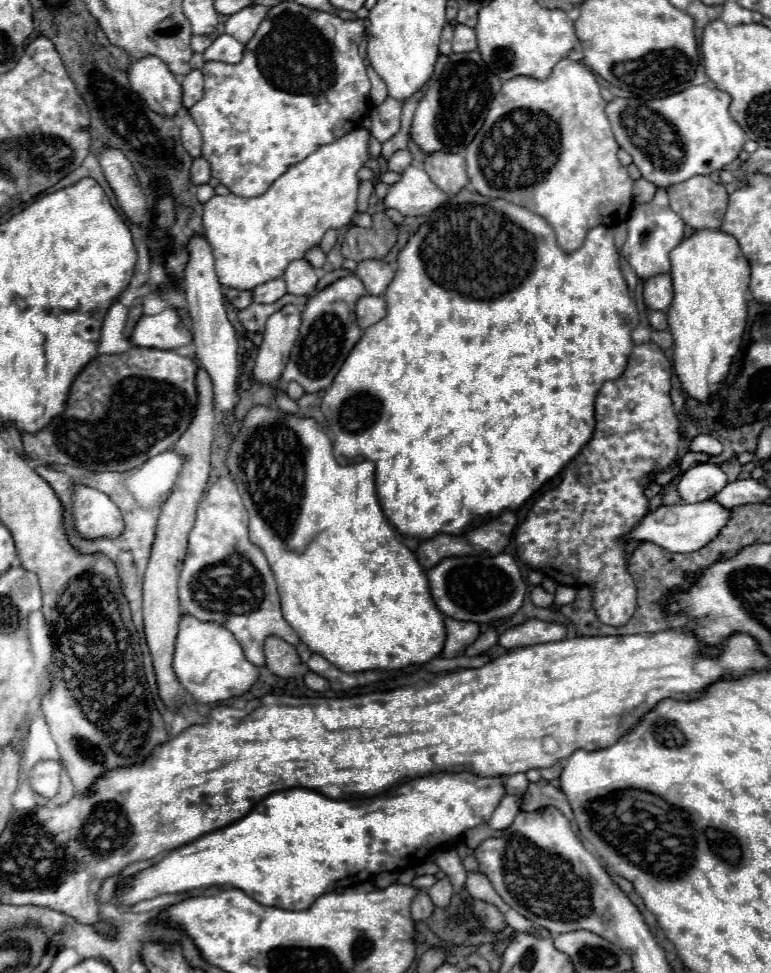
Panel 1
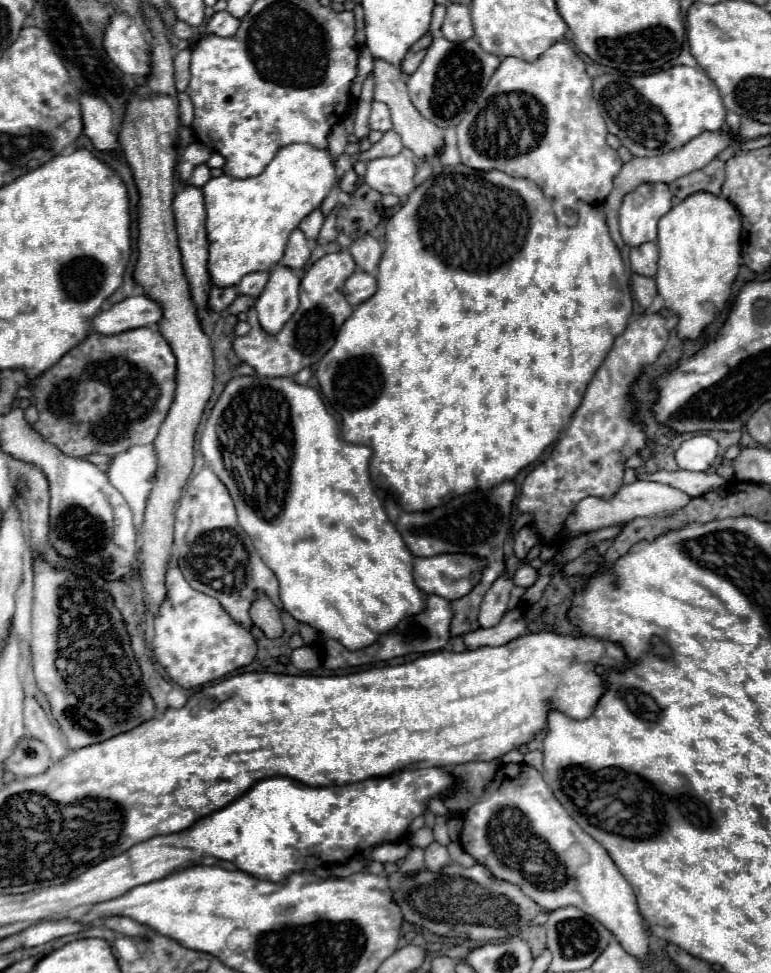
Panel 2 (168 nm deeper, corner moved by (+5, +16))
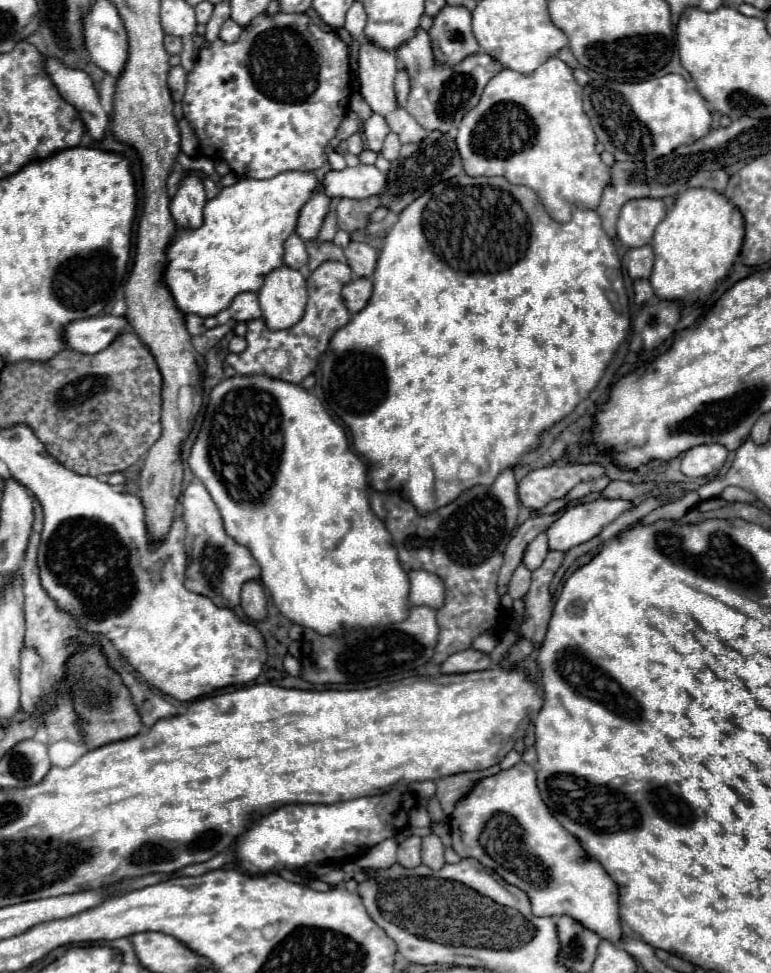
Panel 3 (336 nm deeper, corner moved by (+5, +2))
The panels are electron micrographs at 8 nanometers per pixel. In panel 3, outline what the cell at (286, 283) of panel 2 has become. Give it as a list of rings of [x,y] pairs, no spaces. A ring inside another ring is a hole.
[[[285,264],[265,276],[259,290],[259,304],[263,320],[271,330],[285,330],[301,320],[307,304],[305,282],[299,270]]]

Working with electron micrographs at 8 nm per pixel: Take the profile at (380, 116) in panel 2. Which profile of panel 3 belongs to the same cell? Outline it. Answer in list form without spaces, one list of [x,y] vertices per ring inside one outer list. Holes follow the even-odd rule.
[[[371,114],[365,122],[365,140],[367,140],[367,148],[373,152],[381,152],[383,140],[389,132],[389,126],[385,122],[385,118],[381,118],[379,114]]]

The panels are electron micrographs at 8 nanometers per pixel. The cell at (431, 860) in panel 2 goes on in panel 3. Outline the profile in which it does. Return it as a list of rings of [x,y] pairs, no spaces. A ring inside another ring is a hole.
[[[429,834],[423,838],[423,848],[421,848],[421,858],[423,858],[423,864],[427,864],[429,868],[433,870],[439,870],[443,864],[445,864],[445,858],[443,858],[443,844],[441,844],[441,838],[437,834]]]

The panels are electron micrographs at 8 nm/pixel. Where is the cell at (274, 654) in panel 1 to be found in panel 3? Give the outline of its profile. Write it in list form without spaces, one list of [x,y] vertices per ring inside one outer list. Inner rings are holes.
[[[255,580],[245,582],[241,590],[241,608],[251,620],[265,620],[267,616],[267,598],[263,586]]]

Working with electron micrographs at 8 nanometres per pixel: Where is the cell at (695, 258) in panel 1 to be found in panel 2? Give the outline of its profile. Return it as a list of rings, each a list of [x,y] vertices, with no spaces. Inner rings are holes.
[[[705,192],[685,198],[659,220],[659,236],[657,236],[659,270],[655,282],[657,282],[659,296],[665,300],[665,308],[679,316],[679,324],[677,324],[679,340],[701,338],[703,330],[709,324],[713,324],[715,318],[725,310],[731,298],[733,282],[739,272],[739,258],[741,258],[739,236],[741,236],[741,216],[737,208],[725,198],[705,194]]]

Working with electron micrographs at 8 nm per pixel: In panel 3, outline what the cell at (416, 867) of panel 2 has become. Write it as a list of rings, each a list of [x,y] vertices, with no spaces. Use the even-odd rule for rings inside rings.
[[[409,836],[397,846],[397,862],[405,868],[413,868],[421,864],[421,838]]]

